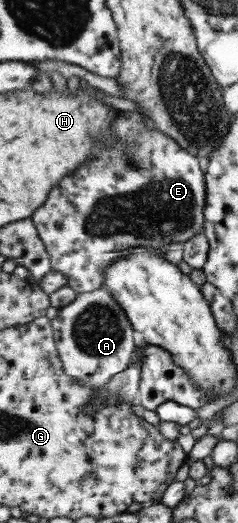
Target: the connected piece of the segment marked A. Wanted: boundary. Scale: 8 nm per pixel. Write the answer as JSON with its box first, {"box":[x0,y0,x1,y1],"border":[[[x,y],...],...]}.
{"box":[52,288,139,387],"border":[[[105,288],[78,294],[71,304],[58,310],[52,325],[64,372],[94,387],[105,387],[116,374],[129,368],[139,347],[126,310]]]}

